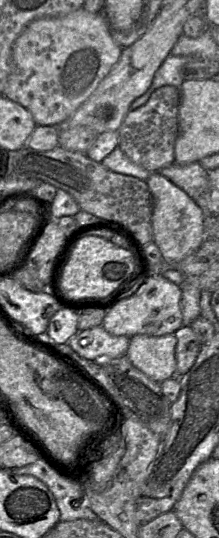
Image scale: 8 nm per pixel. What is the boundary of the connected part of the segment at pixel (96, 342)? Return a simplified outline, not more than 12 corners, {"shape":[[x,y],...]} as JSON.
{"shape":[[97,326],[78,331],[68,345],[88,360],[126,354],[128,336]]}

